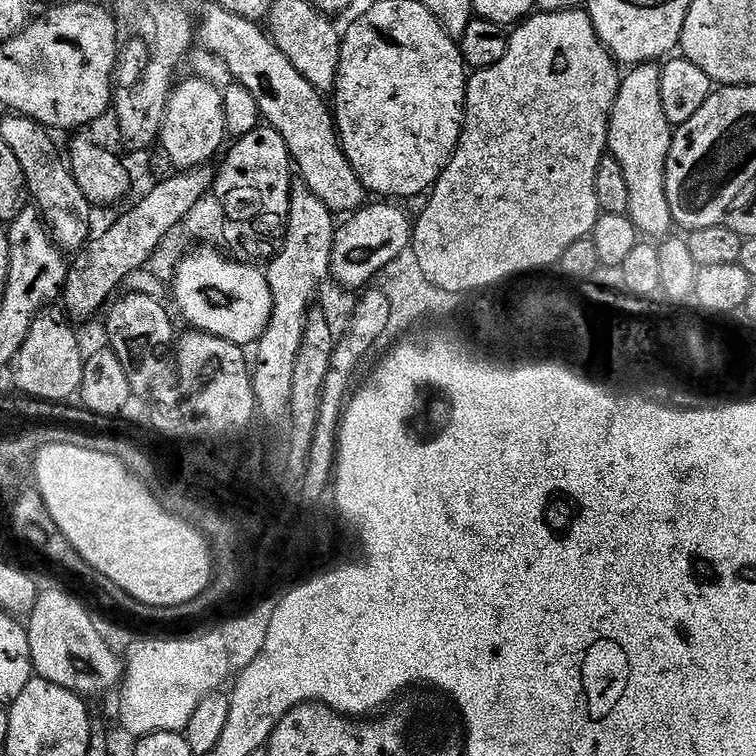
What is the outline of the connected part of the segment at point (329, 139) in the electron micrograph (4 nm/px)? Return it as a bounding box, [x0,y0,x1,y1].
[198,6,366,213]

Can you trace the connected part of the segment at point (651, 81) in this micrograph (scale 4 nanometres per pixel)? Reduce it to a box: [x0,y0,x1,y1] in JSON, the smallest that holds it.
[608,62,674,238]

